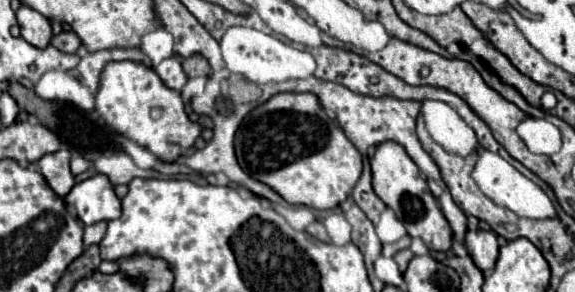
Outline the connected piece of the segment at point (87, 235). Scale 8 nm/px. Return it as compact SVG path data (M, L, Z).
M99 221L99 223L95 223L95 225L85 227L85 233L83 233L83 243L85 243L85 247L89 247L89 245L93 245L93 243L99 243L99 241L103 239L105 231L107 231L107 223L105 223L105 221Z

